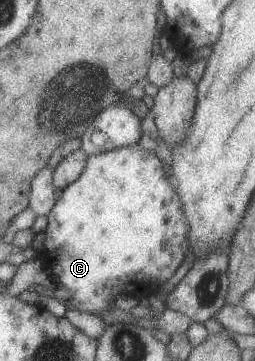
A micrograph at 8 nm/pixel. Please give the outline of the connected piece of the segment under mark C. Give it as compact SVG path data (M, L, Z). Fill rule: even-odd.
M136 143L87 156L82 175L63 189L62 197L47 215L48 225L44 231L47 248L42 250L41 258L47 269L58 275L59 286L72 293L65 303L67 307L100 314L114 308L118 295L148 295L152 291L158 294L187 257L190 245L180 195L171 177L166 175L166 163L155 151Z

